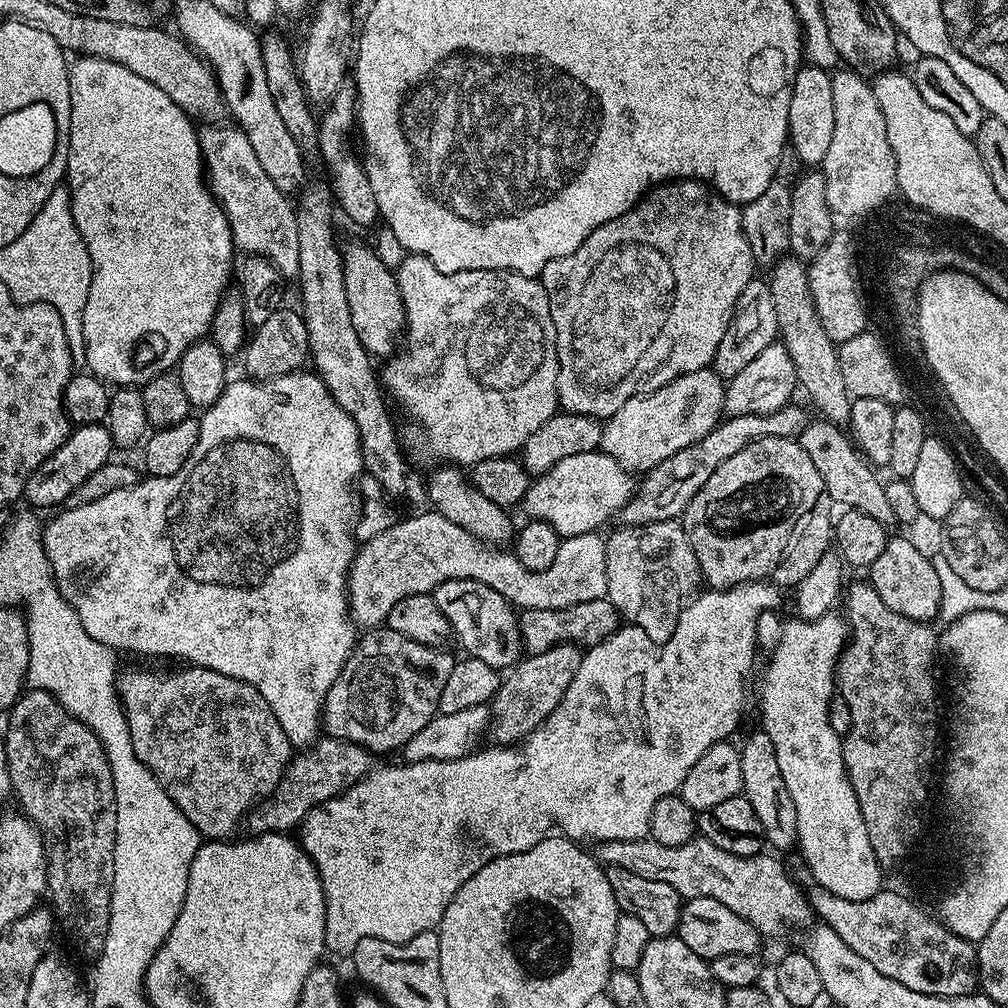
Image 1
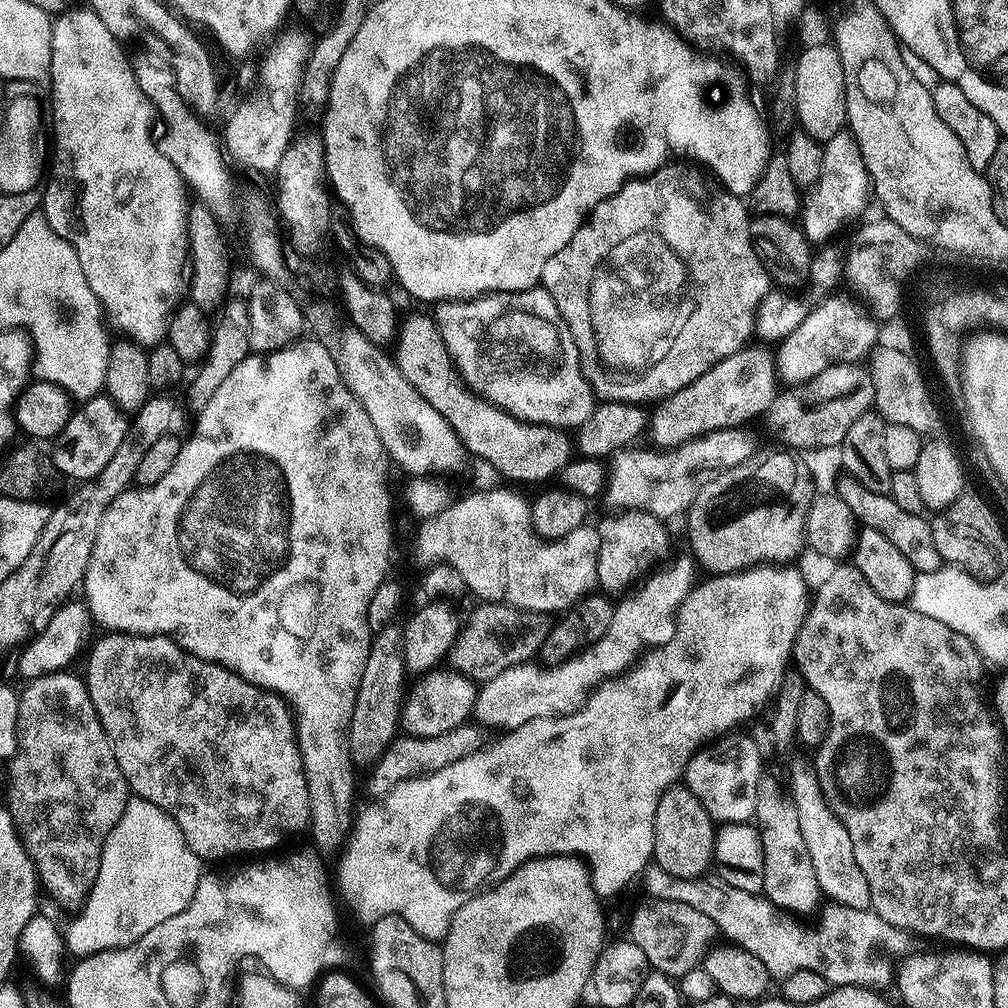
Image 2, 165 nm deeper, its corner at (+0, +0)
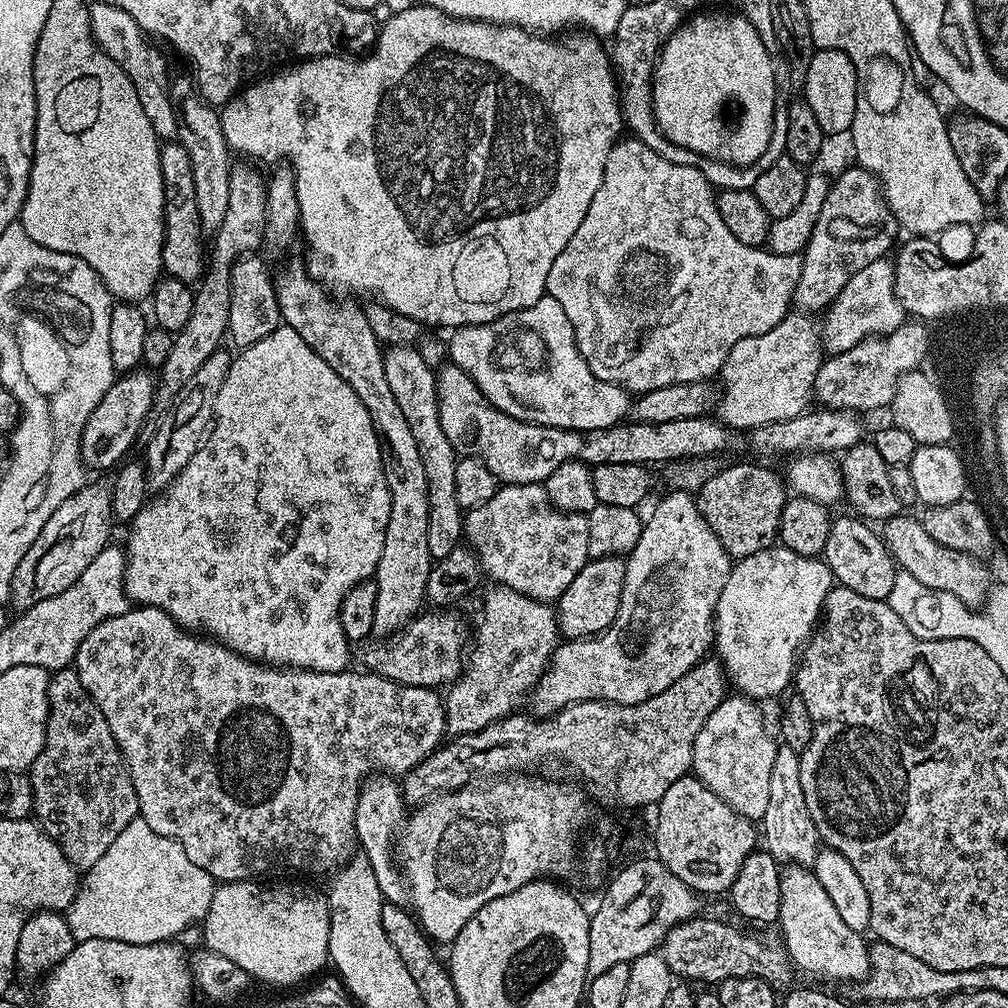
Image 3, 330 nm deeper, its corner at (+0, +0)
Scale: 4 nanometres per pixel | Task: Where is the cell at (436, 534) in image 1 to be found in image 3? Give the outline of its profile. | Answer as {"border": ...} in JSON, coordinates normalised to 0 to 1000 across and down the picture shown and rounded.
{"border":[[[502,480],[493,483],[490,494],[486,494],[486,498],[482,498],[473,504],[463,505],[462,511],[459,513],[459,535],[463,537],[472,553],[476,555],[476,565],[481,572],[484,571],[497,583],[505,583],[514,589],[522,589],[531,595],[539,595],[541,597],[551,597],[562,585],[562,581],[565,581],[565,577],[569,577],[569,573],[573,569],[573,565],[577,565],[577,562],[582,560],[585,553],[583,551],[583,514],[578,508],[559,508],[554,506],[546,498],[546,494],[542,490],[539,480]]]}

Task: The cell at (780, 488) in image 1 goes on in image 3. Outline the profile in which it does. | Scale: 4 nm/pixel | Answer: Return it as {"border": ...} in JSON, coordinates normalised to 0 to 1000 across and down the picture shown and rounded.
{"border":[[[726,460],[717,464],[707,468],[692,486],[694,508],[704,526],[712,530],[716,542],[727,554],[767,543],[774,531],[774,515],[780,497],[779,477],[752,460]]]}

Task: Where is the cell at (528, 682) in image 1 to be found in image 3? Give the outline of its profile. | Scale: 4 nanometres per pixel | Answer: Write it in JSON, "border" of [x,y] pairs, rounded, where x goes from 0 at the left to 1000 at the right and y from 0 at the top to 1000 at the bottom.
{"border":[[[593,552],[584,555],[573,565],[569,577],[551,596],[552,619],[556,622],[557,632],[561,636],[580,635],[582,631],[591,631],[599,627],[613,609],[617,585],[621,577],[621,556],[619,552]]]}

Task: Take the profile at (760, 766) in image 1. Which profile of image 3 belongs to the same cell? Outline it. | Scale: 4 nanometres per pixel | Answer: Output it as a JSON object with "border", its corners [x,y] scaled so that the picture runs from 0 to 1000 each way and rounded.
{"border":[[[783,856],[773,866],[774,878],[774,912],[772,922],[778,928],[776,939],[782,945],[783,953],[791,961],[803,964],[806,968],[814,968],[817,972],[849,972],[860,969],[863,961],[861,958],[862,938],[857,937],[858,930],[852,925],[843,923],[839,915],[831,907],[827,895],[823,895],[823,887],[815,883],[815,875],[812,875],[809,864],[805,860]]]}

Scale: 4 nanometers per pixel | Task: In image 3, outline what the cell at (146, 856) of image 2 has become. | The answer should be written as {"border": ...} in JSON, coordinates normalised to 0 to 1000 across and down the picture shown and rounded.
{"border":[[[131,813],[125,823],[109,835],[105,847],[97,851],[92,861],[86,862],[87,869],[78,874],[75,890],[65,902],[67,918],[71,930],[81,933],[116,933],[130,937],[161,937],[175,931],[178,925],[186,923],[189,917],[197,918],[206,905],[212,884],[212,874],[200,859],[192,859],[185,851],[185,843],[175,833],[149,823],[144,813]]]}

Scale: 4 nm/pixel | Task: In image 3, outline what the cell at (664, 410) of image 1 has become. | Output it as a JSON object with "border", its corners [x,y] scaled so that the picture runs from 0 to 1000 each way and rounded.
{"border":[[[790,308],[778,313],[768,327],[760,327],[760,331],[741,333],[724,347],[716,366],[718,373],[718,394],[713,394],[713,416],[723,426],[739,425],[745,427],[764,419],[776,419],[789,413],[795,413],[803,404],[802,396],[808,393],[808,386],[813,371],[813,363],[819,350],[815,344],[815,329],[805,313]]]}

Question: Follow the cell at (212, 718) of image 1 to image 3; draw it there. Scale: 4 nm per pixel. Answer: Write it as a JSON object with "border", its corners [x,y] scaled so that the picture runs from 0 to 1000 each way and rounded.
{"border":[[[131,601],[125,609],[117,609],[95,619],[93,625],[81,633],[73,662],[77,673],[81,673],[81,681],[85,681],[90,688],[93,700],[101,704],[101,712],[105,712],[105,720],[109,720],[109,728],[113,728],[113,736],[119,741],[127,771],[133,776],[133,784],[137,788],[138,813],[144,813],[149,823],[157,823],[157,827],[178,835],[181,843],[185,843],[185,851],[188,851],[192,859],[200,859],[200,863],[204,863],[204,867],[208,867],[214,875],[258,871],[261,865],[269,861],[311,865],[313,869],[320,865],[332,866],[350,844],[353,789],[357,787],[357,779],[366,767],[373,763],[393,772],[400,771],[402,766],[423,753],[442,730],[440,694],[436,686],[396,680],[372,669],[356,671],[350,665],[308,667],[251,657],[209,633],[180,623],[173,613],[169,613],[169,609],[159,603]]]}

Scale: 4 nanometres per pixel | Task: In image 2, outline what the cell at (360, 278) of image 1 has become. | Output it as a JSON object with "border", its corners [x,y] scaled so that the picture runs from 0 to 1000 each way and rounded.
{"border":[[[405,313],[396,318],[392,330],[391,356],[399,375],[446,419],[450,431],[469,453],[481,456],[492,468],[504,476],[520,480],[523,476],[540,476],[543,472],[555,473],[556,467],[565,455],[565,433],[563,428],[544,425],[540,421],[522,421],[500,409],[493,401],[477,397],[452,368],[448,352],[442,347],[437,324],[432,316],[425,313]]]}

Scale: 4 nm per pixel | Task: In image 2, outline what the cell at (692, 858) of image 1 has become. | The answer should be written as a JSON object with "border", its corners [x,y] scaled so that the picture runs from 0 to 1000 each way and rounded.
{"border":[[[649,855],[644,856],[637,866],[639,881],[646,892],[681,895],[681,899],[696,903],[719,934],[730,937],[736,942],[744,942],[748,950],[754,951],[763,969],[777,970],[788,966],[788,962],[808,962],[808,966],[815,966],[815,970],[819,970],[825,978],[842,976],[877,982],[873,980],[886,975],[891,953],[902,945],[902,926],[883,919],[883,915],[876,913],[864,901],[844,901],[821,895],[813,902],[810,918],[797,921],[789,908],[765,897],[761,889],[732,883],[713,871],[702,872],[673,871],[669,867],[661,867],[661,863]]]}

